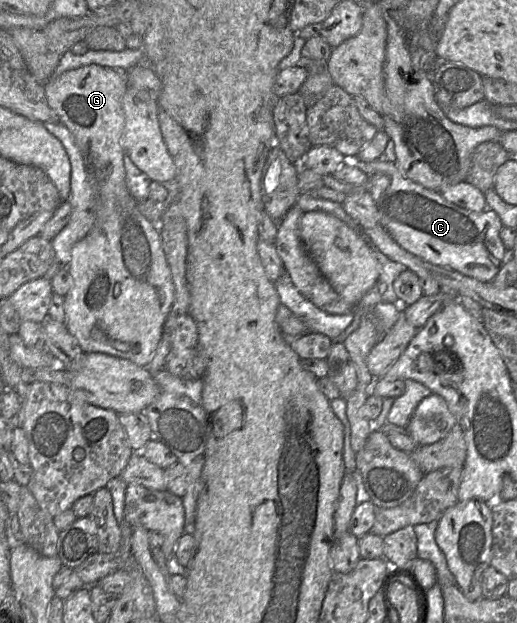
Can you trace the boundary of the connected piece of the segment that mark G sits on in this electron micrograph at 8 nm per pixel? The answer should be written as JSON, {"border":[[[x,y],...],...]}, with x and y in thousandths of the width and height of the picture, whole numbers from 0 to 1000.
{"border":[[[186,103],[159,106],[99,124],[85,135],[85,143],[95,170],[112,185],[116,197],[139,215],[164,266],[188,295],[182,363],[137,403],[132,430],[139,461],[126,474],[124,520],[151,547],[161,567],[201,567],[284,591],[308,552],[315,520],[333,494],[338,461],[308,368],[271,340],[265,323],[244,297],[242,242],[234,233],[242,202],[236,159],[244,144],[244,120],[238,114],[240,111]]]}

